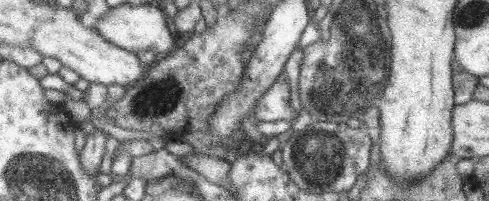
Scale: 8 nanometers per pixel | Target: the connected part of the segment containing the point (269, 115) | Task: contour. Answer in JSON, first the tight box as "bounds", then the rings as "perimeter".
{"bounds":[255,73,296,121],"perimeter":[[[282,73],[262,98],[258,99],[255,115],[260,121],[292,121],[296,117],[291,103],[291,83]]]}

